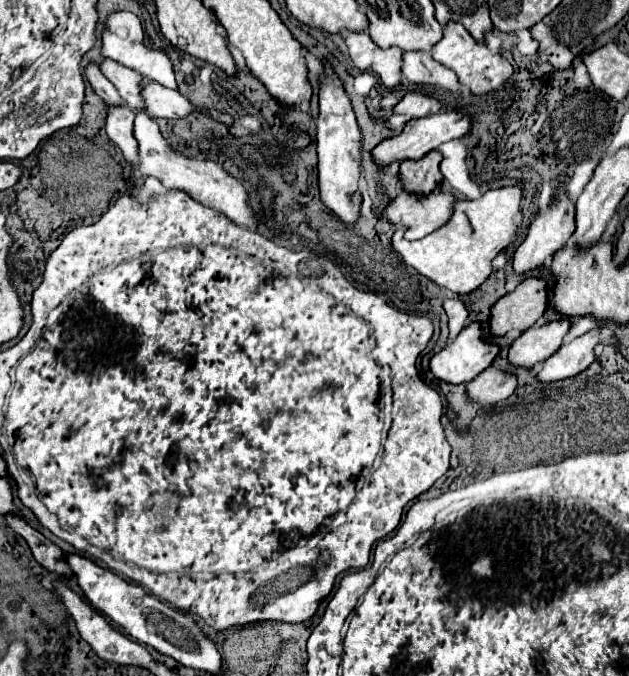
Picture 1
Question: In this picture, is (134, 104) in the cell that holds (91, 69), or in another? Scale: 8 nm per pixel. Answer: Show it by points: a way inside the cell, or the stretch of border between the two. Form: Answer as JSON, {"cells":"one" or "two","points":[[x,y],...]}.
{"cells":"two","points":[[100,67],[101,73],[104,73],[105,77],[115,86],[124,104]]}

